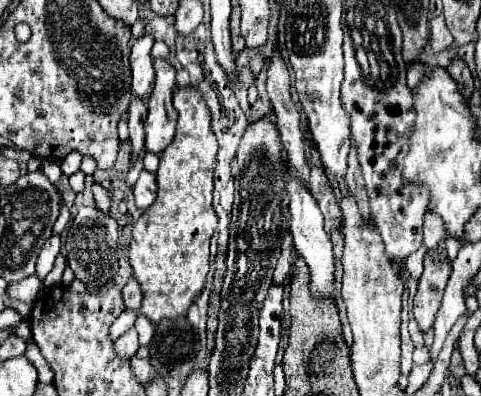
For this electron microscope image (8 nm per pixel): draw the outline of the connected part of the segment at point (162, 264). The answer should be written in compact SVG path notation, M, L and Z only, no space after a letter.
M194 87L176 89L174 109L178 111L178 127L170 147L160 153L160 167L156 171L158 197L136 221L130 243L130 265L144 295L142 315L152 323L184 317L202 293L208 273L210 239L218 227L212 207L218 145L210 129L210 111Z

